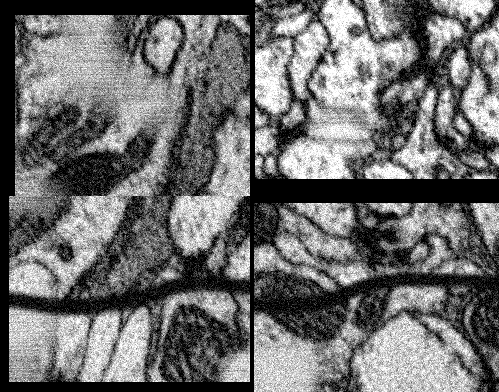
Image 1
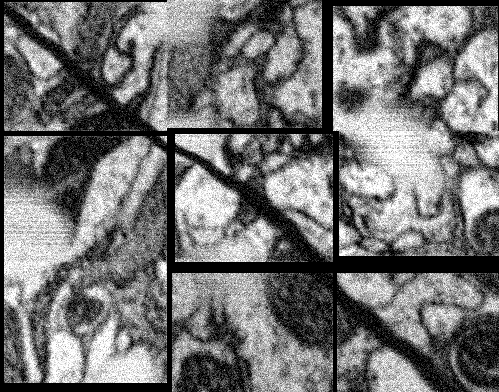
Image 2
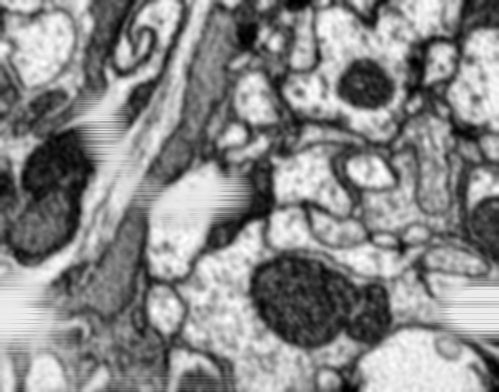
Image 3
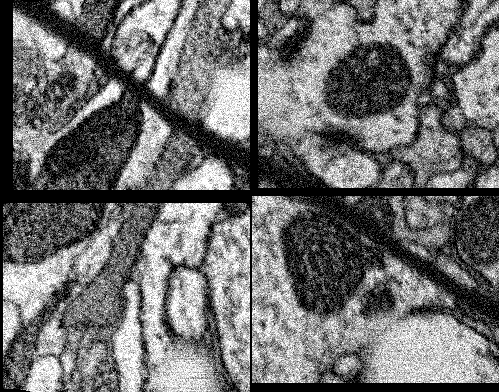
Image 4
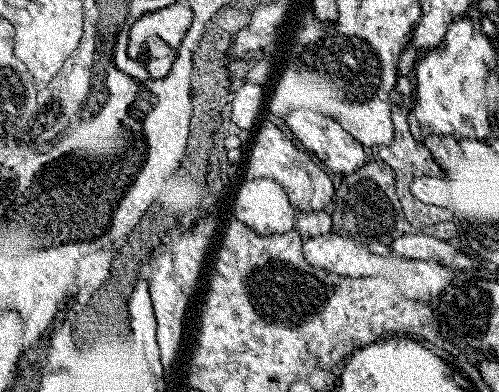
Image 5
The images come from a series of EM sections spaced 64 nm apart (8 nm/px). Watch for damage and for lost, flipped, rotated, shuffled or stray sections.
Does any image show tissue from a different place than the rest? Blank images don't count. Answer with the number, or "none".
none

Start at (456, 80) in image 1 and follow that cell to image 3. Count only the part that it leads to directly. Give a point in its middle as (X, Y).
(441, 58)

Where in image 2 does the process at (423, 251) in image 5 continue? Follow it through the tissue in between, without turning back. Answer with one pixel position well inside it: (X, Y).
(410, 242)

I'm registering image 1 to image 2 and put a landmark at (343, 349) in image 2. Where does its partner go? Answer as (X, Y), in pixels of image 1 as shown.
(330, 344)

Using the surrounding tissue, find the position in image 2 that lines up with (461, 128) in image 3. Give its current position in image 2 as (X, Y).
(460, 131)

